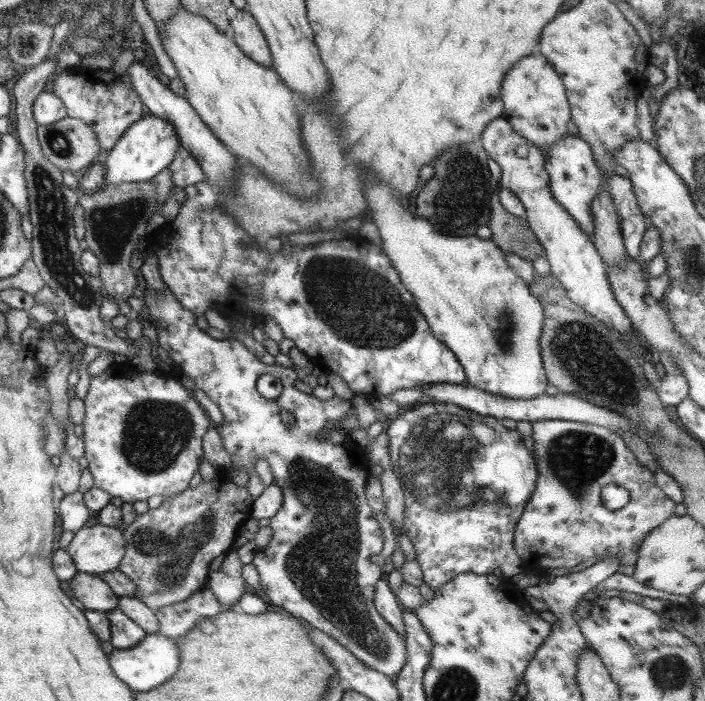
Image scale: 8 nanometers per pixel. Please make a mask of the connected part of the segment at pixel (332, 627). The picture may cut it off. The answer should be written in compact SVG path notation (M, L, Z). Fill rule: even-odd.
M146 283L144 285L144 297L141 300L148 307L151 324L157 333L155 349L164 354L172 364L174 373L192 380L193 386L199 388L218 406L223 421L216 427L223 438L223 448L232 458L233 466L237 466L237 470L245 470L249 475L253 472L255 461L265 458L272 473L272 482L281 489L281 506L269 518L268 526L273 531L271 541L258 550L250 563L259 575L258 588L261 588L264 599L270 607L302 619L312 628L326 634L365 667L393 678L405 664L405 643L404 638L395 634L379 616L372 602L374 586L381 578L383 566L369 562L369 557L381 552L383 534L363 493L366 480L371 476L371 464L363 449L351 441L349 433L339 427L327 428L329 422L337 423L352 408L351 402L336 395L321 401L299 391L293 386L297 379L293 368L261 363L235 338L211 338L196 326L196 317L175 300L166 286L156 292L150 290ZM261 374L272 374L280 379L282 391L275 399L265 399L255 390L255 381ZM279 410L291 412L294 422L290 428L281 423Z

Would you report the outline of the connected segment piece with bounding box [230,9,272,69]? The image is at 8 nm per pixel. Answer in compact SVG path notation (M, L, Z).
M231 10L230 26L233 29L233 42L245 57L253 60L256 64L262 65L264 68L272 67L272 59L269 48L266 45L264 36L260 31L259 25L255 19L246 10Z

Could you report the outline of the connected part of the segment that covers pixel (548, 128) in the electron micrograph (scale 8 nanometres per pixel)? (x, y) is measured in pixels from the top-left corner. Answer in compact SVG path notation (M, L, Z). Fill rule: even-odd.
M535 52L516 62L503 76L500 88L502 112L500 118L535 148L544 150L550 144L568 136L567 122L570 106L565 97L565 88L553 68Z

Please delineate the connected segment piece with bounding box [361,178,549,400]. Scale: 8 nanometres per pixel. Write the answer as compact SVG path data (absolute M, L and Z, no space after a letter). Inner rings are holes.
M361 178L361 180L363 179L365 179L365 184L363 184L363 197L365 197L366 208L369 210L369 214L371 214L370 221L377 227L378 238L381 239L380 249L382 253L389 259L391 266L397 271L399 280L405 287L405 290L413 297L415 308L424 316L433 337L439 340L440 343L443 343L455 355L455 358L464 370L468 384L489 394L499 395L503 398L513 400L529 400L541 396L549 385L546 382L538 343L539 336L541 336L541 326L543 326L543 311L539 301L530 293L528 284L525 284L523 279L519 278L507 266L506 260L503 260L502 257L502 250L497 248L491 239L481 240L474 234L471 236L458 237L443 236L441 233L438 233L427 220L418 217L416 214L411 214L411 212L403 208L403 206L401 206L401 200L395 198L395 196L391 194L391 190L387 190L385 184L381 184L379 179L369 178L369 180L367 180L367 178Z

